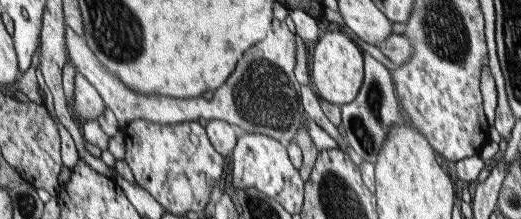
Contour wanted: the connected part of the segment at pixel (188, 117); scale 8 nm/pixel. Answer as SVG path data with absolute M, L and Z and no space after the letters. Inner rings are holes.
M272 18L272 30L268 34L270 42L260 42L252 50L244 50L240 60L228 80L214 90L208 98L162 98L162 96L140 96L128 90L120 78L112 76L92 50L84 44L84 38L76 34L70 26L64 24L64 46L68 52L68 64L74 66L76 74L82 74L100 94L106 108L114 112L118 128L124 128L128 122L144 120L160 126L174 126L184 122L208 122L208 120L226 120L228 124L240 126L246 134L266 134L280 140L282 144L294 142L296 130L302 126L304 110L300 104L300 84L292 76L294 66L294 46L292 34L286 30L284 22Z

